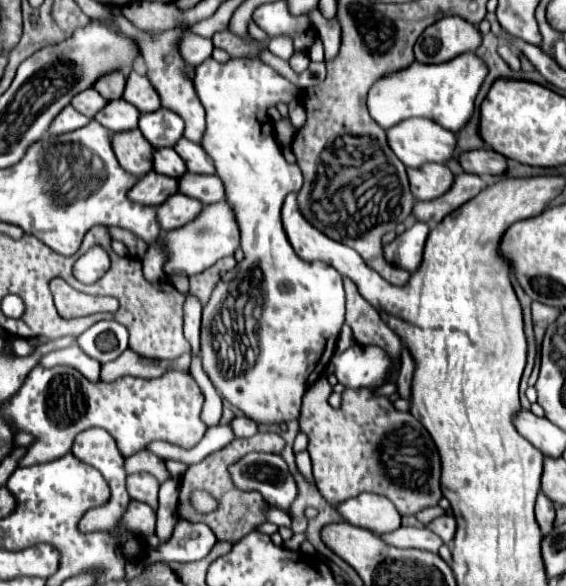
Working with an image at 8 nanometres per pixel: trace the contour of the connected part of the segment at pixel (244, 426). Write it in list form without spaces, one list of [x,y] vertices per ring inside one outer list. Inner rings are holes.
[[[247,416],[235,418],[235,420],[231,422],[231,428],[233,428],[233,432],[235,432],[237,438],[251,438],[251,436],[255,436],[255,434],[259,432],[257,424],[255,424],[251,418],[247,418]]]

